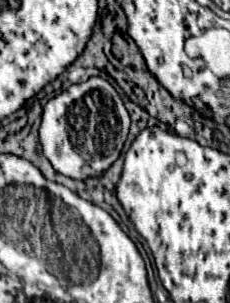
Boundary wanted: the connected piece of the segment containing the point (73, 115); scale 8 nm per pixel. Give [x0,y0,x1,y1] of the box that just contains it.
[39,76,129,180]

